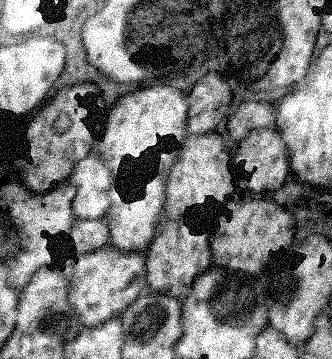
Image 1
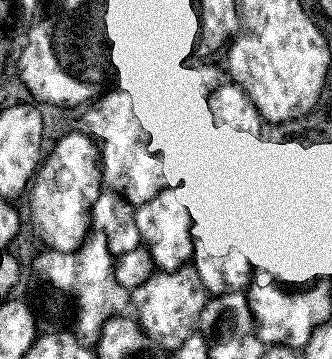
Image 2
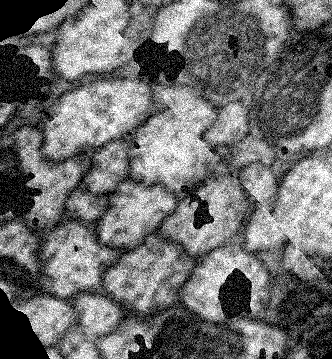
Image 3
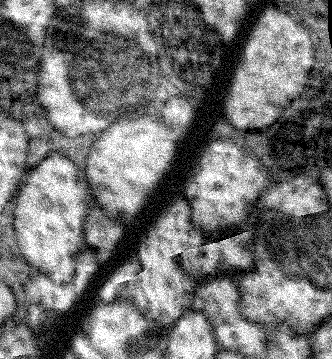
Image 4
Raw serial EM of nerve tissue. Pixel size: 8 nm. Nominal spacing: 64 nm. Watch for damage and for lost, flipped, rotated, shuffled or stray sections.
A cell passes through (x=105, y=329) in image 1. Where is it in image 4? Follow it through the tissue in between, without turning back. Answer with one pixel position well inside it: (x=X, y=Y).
(x=190, y=351)

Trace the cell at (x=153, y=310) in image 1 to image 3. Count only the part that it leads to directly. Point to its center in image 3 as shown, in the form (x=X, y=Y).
(x=98, y=316)

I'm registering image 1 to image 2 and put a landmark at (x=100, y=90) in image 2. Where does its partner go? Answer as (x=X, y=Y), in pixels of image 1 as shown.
(x=153, y=81)

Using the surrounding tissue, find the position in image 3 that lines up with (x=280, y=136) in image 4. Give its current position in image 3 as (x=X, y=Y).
(x=300, y=296)

